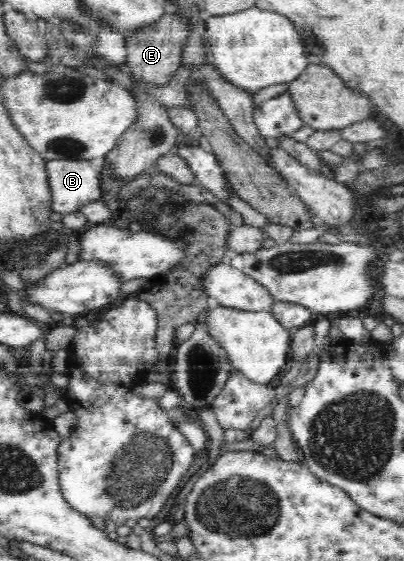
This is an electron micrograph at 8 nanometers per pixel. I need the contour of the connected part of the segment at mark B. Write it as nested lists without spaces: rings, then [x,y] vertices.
[[[61,159],[47,161],[50,182],[53,193],[53,208],[58,216],[80,211],[87,204],[100,201],[103,198],[101,188],[101,170],[95,170],[91,160],[87,159]]]

